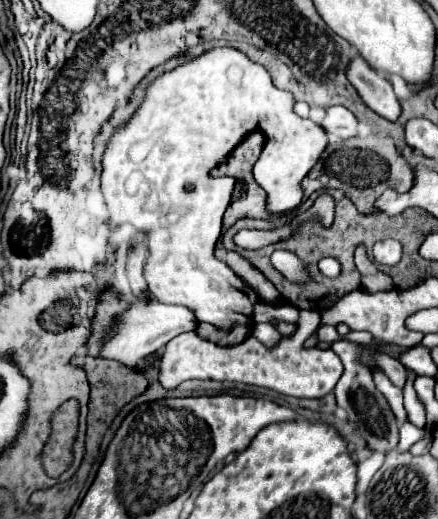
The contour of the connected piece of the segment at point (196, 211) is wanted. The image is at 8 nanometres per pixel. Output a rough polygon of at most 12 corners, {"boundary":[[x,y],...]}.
{"boundary":[[235,48],[157,78],[109,142],[113,226],[157,302],[221,332],[295,322],[213,256],[249,132],[265,210],[325,134]]}

